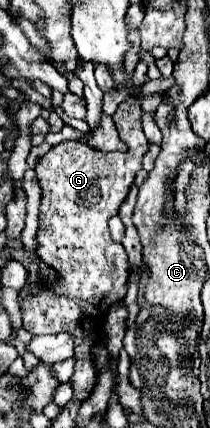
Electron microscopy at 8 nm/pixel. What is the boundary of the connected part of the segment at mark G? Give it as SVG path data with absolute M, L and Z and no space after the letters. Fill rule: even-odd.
M125 98L117 112L113 114L115 126L119 130L121 140L127 144L125 152L99 152L93 150L91 146L87 146L85 142L61 142L57 146L53 146L35 166L37 178L39 178L39 186L43 190L41 196L41 214L39 214L39 232L37 232L37 254L39 258L51 266L57 274L59 274L59 282L55 286L45 286L43 292L39 292L37 296L25 298L21 302L21 312L23 312L23 326L33 332L35 336L39 334L55 334L55 332L69 332L75 336L75 372L71 376L73 382L73 398L77 400L85 400L93 386L95 386L95 368L93 368L93 360L91 360L91 346L95 344L87 334L83 334L81 330L81 320L87 318L95 318L95 320L103 320L107 308L115 302L121 302L125 298L127 292L127 278L129 278L129 260L127 260L127 252L123 248L123 244L117 244L111 240L109 236L109 226L107 220L111 216L117 214L121 202L125 200L135 174L141 170L141 160L149 148L149 140L143 132L141 126L141 108L137 98Z

